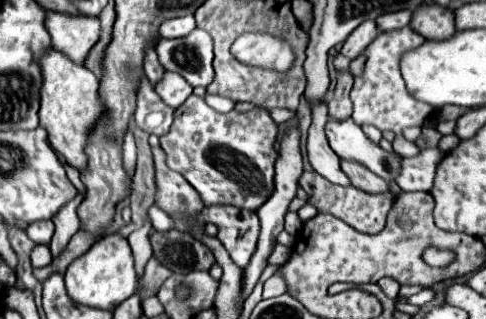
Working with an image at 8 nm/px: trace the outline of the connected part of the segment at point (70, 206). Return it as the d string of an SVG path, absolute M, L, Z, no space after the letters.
M77 195L53 219L53 223L55 223L55 235L53 235L51 245L49 245L53 257L57 257L67 247L69 239L79 231L81 223L79 223L79 217L77 217L77 207L79 207L81 201L83 201L83 195Z

